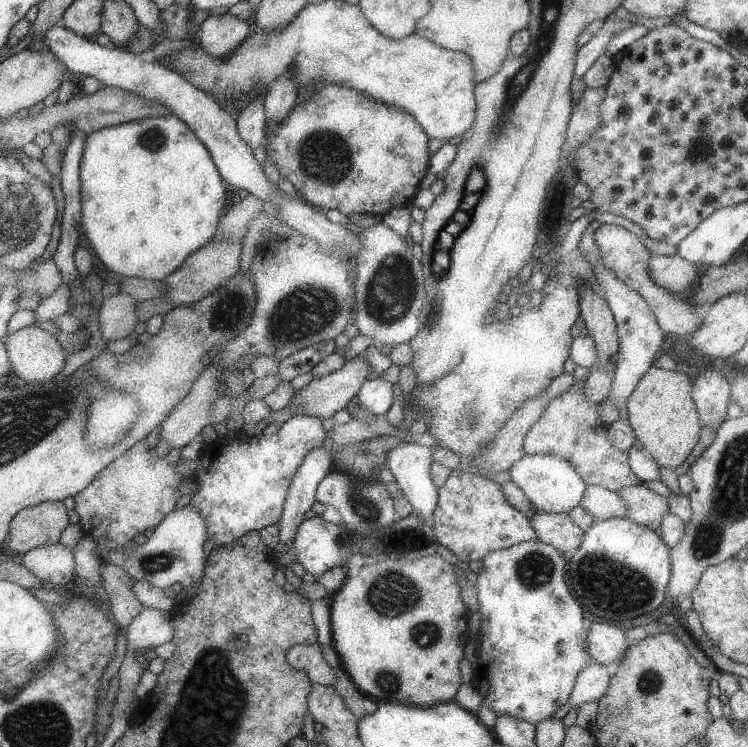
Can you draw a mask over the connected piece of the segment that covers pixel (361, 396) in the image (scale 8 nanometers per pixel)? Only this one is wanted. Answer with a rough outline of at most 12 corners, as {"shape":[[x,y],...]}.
{"shape":[[374,374],[358,399],[374,416],[385,415],[396,398],[392,385]]}

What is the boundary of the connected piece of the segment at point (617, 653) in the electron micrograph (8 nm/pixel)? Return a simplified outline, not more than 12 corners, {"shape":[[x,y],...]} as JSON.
{"shape":[[591,624],[591,660],[617,666],[632,644],[618,624]]}

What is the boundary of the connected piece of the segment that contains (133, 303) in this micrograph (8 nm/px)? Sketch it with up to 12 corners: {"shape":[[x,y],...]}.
{"shape":[[134,296],[104,298],[99,330],[106,344],[126,338],[138,319]]}

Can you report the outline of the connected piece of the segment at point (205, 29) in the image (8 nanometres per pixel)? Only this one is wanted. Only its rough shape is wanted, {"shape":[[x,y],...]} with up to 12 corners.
{"shape":[[229,12],[210,15],[197,43],[224,58],[245,42],[248,24]]}

